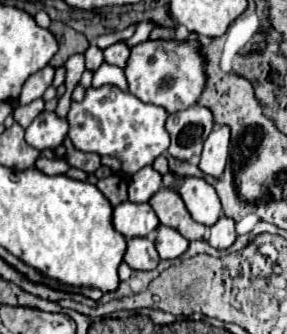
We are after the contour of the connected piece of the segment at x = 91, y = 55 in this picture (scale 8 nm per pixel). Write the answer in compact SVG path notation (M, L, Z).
M90 45L88 51L84 53L84 57L86 57L86 69L88 69L88 71L96 71L96 69L104 63L102 51L100 51L96 45Z

